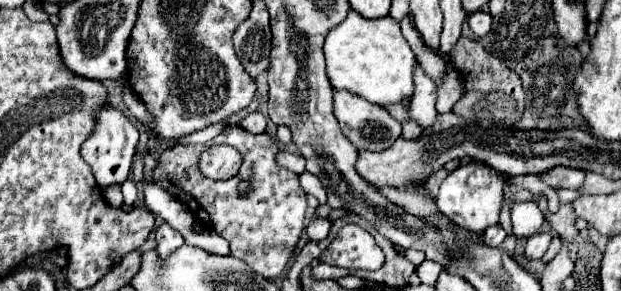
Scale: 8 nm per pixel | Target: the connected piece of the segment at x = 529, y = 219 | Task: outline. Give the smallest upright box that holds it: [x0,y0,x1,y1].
[512,201,544,237]

